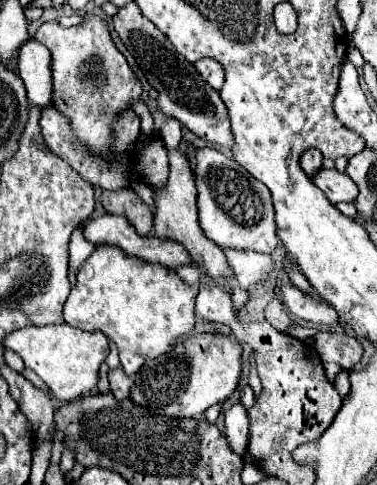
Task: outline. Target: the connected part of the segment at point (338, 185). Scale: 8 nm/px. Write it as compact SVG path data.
M320 169L312 177L312 181L326 193L326 197L332 203L354 201L358 197L356 183L346 173L340 173L338 169Z

